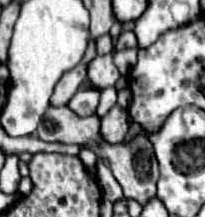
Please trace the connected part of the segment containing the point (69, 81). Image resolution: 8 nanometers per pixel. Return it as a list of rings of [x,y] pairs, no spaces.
[[[91,39],[91,41],[89,41],[89,47],[87,47],[87,51],[85,51],[83,61],[81,61],[75,69],[67,71],[67,73],[59,79],[59,83],[55,85],[55,91],[53,91],[53,95],[51,95],[51,105],[53,105],[53,107],[67,105],[69,99],[73,97],[73,93],[77,93],[79,85],[87,79],[87,63],[89,63],[93,57],[95,57],[95,41]]]

